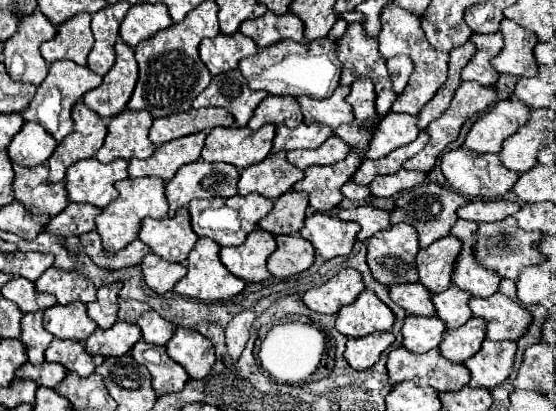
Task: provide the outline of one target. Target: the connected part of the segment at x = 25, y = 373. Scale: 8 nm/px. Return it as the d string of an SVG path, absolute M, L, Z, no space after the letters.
M44 361L42 365L24 363L22 367L16 369L16 377L20 377L20 379L32 379L32 381L36 381L42 387L54 389L60 381L64 381L66 367L62 367L60 363L48 363L48 361Z

